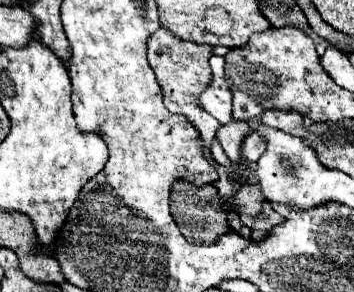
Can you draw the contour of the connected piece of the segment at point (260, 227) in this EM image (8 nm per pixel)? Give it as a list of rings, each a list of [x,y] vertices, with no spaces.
[[[264,203],[264,211],[262,211],[262,215],[256,219],[256,229],[252,231],[252,241],[262,241],[276,225],[280,225],[280,223],[284,223],[286,219],[280,215],[280,213],[276,213],[268,203]]]

